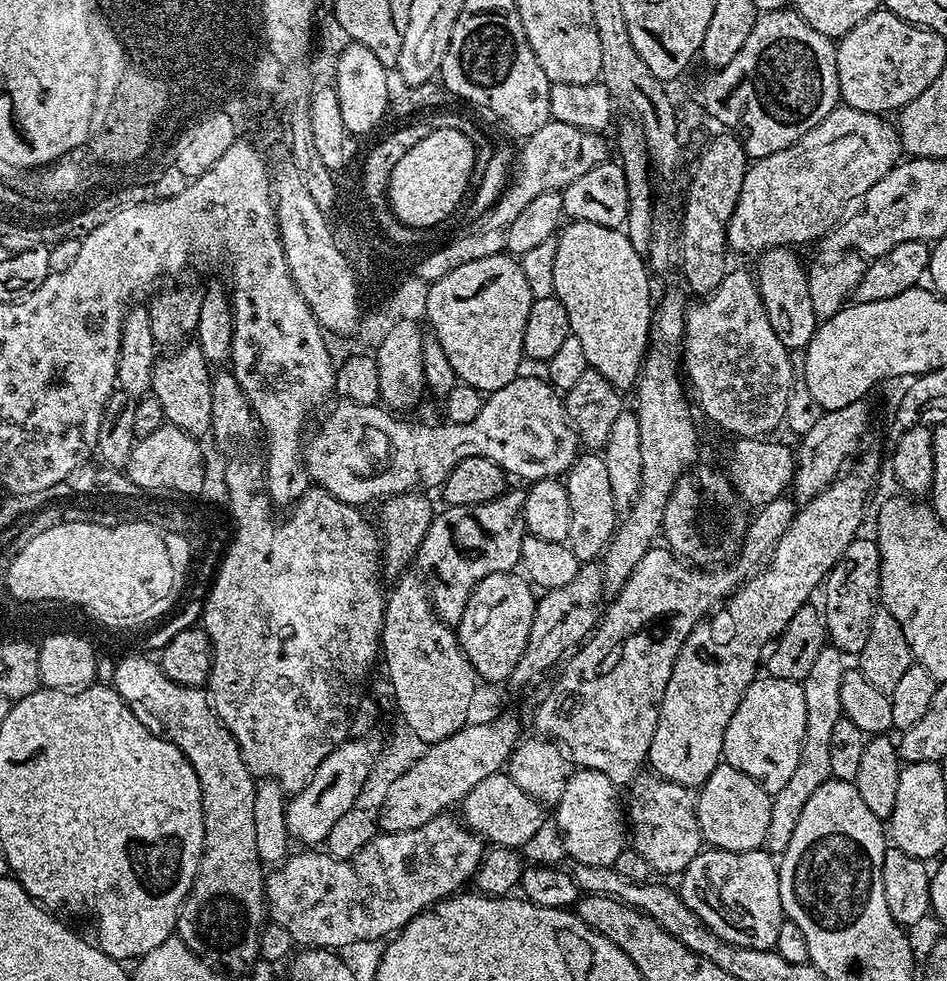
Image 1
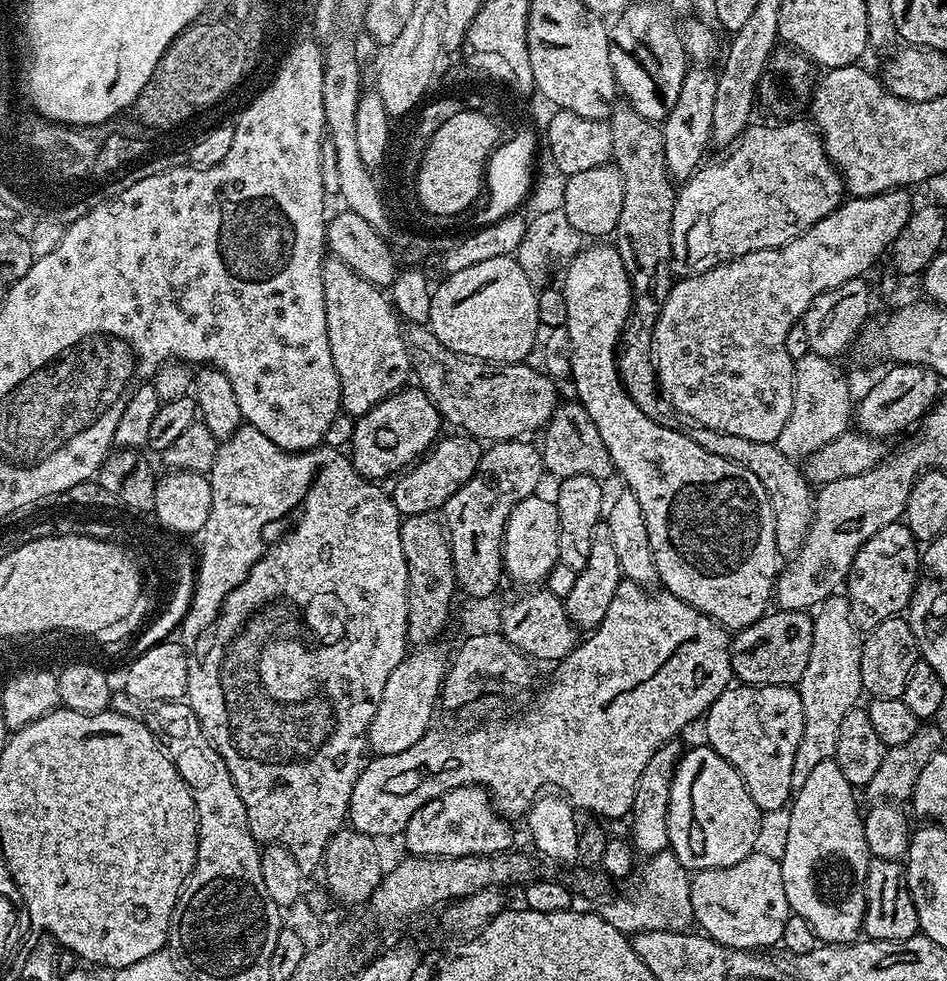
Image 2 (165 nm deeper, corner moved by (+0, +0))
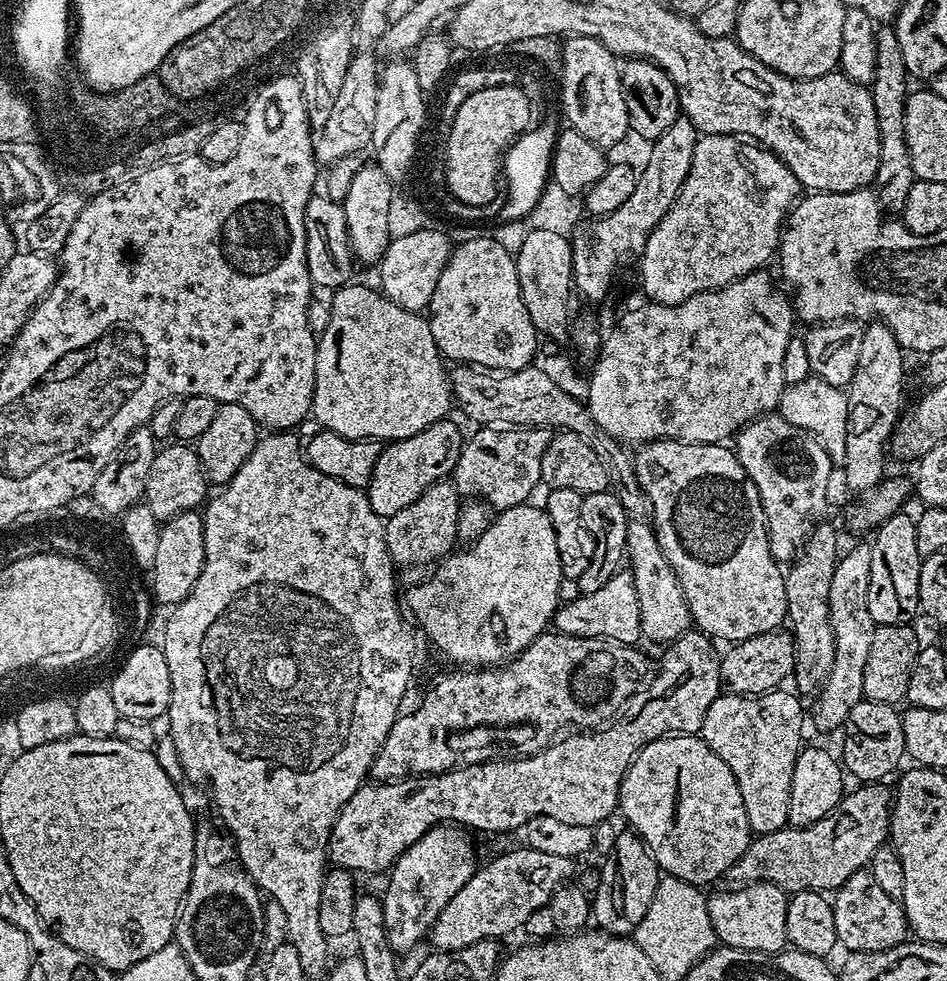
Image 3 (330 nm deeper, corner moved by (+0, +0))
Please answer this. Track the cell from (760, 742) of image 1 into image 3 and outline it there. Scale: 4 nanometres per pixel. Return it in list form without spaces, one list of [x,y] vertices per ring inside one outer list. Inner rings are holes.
[[[773,690],[762,696],[734,696],[721,694],[706,710],[706,718],[702,722],[699,735],[730,766],[730,774],[734,774],[734,782],[738,782],[738,790],[742,790],[742,806],[746,806],[746,818],[753,833],[763,834],[776,832],[788,824],[790,814],[790,786],[794,778],[794,762],[802,747],[800,731],[806,728],[806,708],[803,708],[801,697],[795,691]]]

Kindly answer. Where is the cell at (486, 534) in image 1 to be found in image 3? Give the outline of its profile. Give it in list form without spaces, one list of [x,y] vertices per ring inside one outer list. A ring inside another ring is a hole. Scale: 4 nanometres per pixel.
[[[480,426],[475,429],[473,436],[465,439],[464,447],[460,449],[460,457],[456,469],[452,471],[450,480],[464,498],[479,498],[492,510],[513,508],[525,503],[528,496],[540,484],[542,470],[542,454],[546,450],[550,439],[547,428],[513,427],[511,430],[501,430],[496,426]]]

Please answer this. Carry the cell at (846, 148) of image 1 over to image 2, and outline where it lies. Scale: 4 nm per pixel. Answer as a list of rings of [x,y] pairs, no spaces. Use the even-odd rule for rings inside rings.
[[[796,118],[789,119],[789,124],[753,123],[745,128],[739,138],[736,139],[736,143],[727,149],[728,156],[722,157],[717,164],[705,163],[697,168],[689,180],[685,180],[679,185],[678,195],[674,202],[674,218],[670,226],[670,246],[672,247],[670,263],[672,271],[677,277],[696,276],[699,272],[710,270],[714,266],[724,264],[728,260],[738,258],[742,254],[750,254],[754,250],[766,250],[767,248],[782,246],[786,242],[790,242],[798,234],[805,232],[810,226],[814,226],[814,222],[826,218],[826,214],[830,214],[841,204],[842,197],[846,192],[844,181],[840,179],[839,172],[836,171],[836,167],[828,158],[824,149],[824,141],[820,139],[820,133],[816,131],[811,123],[805,122],[803,124],[802,121],[794,119]]]

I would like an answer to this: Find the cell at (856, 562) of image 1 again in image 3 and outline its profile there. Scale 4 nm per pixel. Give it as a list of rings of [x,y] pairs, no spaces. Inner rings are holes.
[[[901,510],[893,514],[890,518],[886,518],[875,529],[874,538],[871,537],[872,553],[870,554],[870,590],[868,591],[868,605],[870,606],[870,618],[874,618],[874,622],[878,624],[912,624],[915,621],[915,616],[920,612],[920,595],[918,594],[918,586],[920,585],[920,561],[921,556],[918,554],[918,538],[916,537],[916,521],[910,515],[907,516],[907,511]]]

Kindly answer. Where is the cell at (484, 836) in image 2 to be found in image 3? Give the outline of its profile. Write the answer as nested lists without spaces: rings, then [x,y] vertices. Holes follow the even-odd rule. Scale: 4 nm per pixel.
[[[437,826],[422,834],[414,846],[410,846],[400,855],[396,863],[387,873],[388,889],[382,892],[384,905],[384,929],[388,932],[388,944],[396,954],[408,952],[420,939],[427,937],[432,931],[432,924],[442,914],[446,902],[470,882],[470,878],[476,873],[478,861],[476,861],[476,848],[467,831],[456,826]]]

